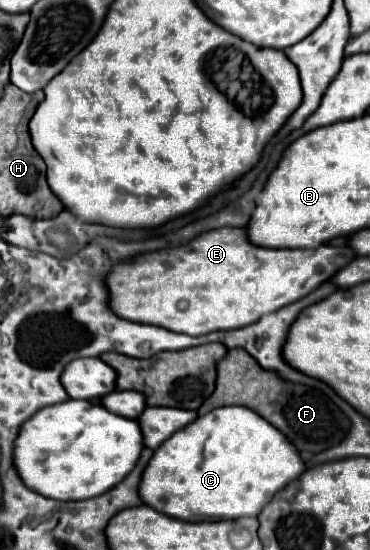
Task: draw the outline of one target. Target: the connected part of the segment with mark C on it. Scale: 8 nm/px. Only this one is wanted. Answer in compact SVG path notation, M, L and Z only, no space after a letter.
M221 406L205 416L197 416L191 426L185 426L179 430L179 434L173 434L167 442L163 442L163 446L159 446L159 450L153 452L143 470L139 494L143 494L143 504L177 520L235 520L241 516L257 516L261 508L275 496L275 492L285 488L303 472L305 464L297 448L287 442L287 438L275 430L275 426L243 406Z

